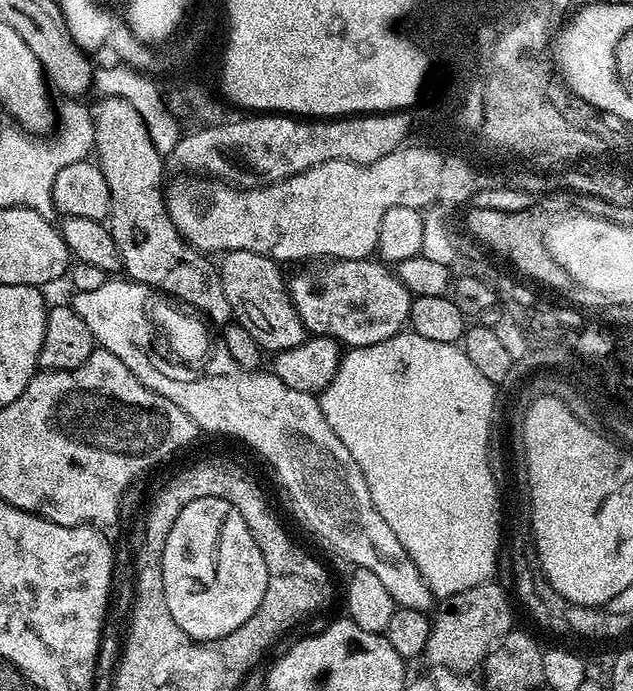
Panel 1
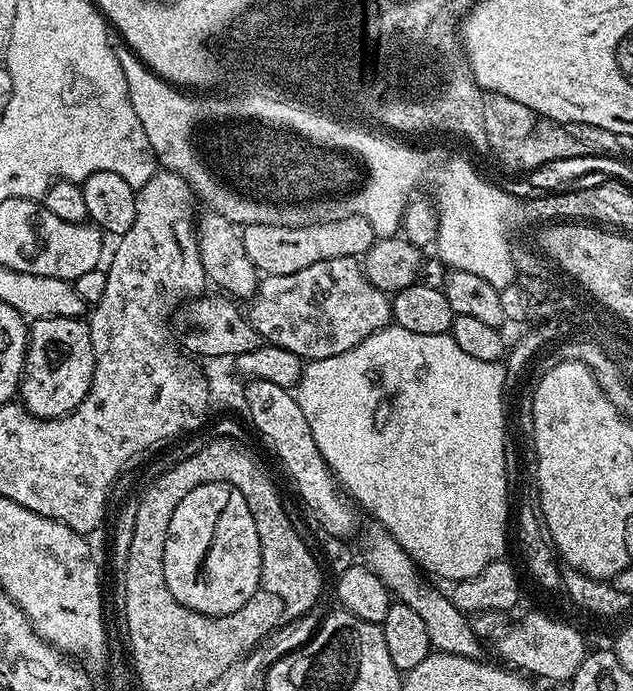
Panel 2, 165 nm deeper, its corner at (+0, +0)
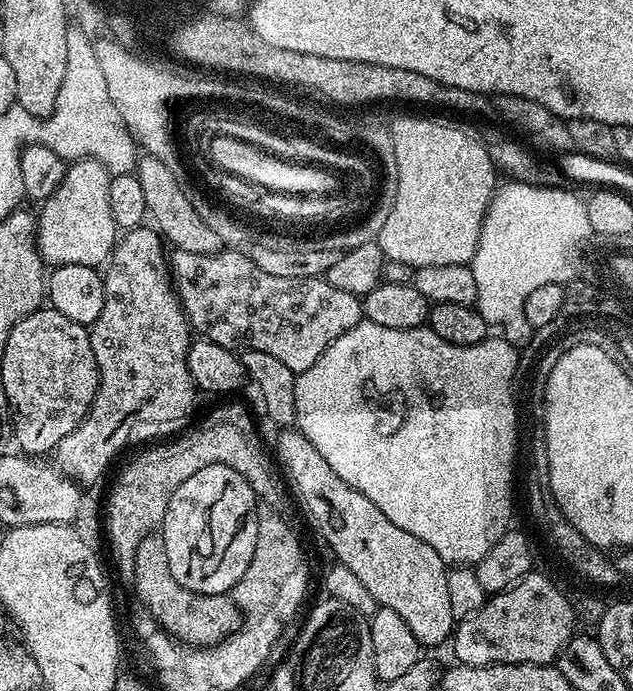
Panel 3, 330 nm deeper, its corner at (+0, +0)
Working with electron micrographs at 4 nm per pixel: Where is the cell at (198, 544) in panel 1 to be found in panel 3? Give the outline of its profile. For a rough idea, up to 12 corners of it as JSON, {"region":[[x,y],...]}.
{"region":[[200,468],[162,535],[186,590],[231,593],[258,538],[238,470]]}

